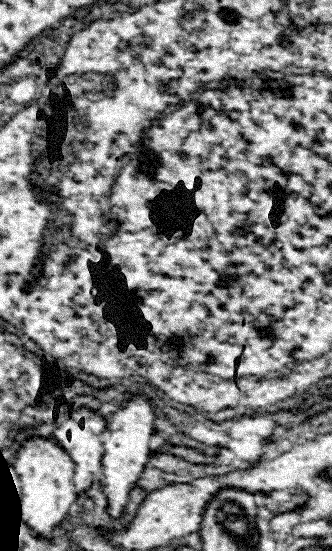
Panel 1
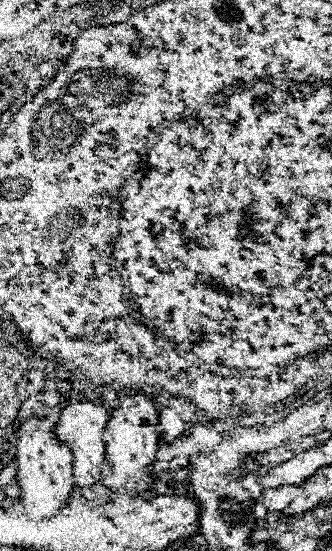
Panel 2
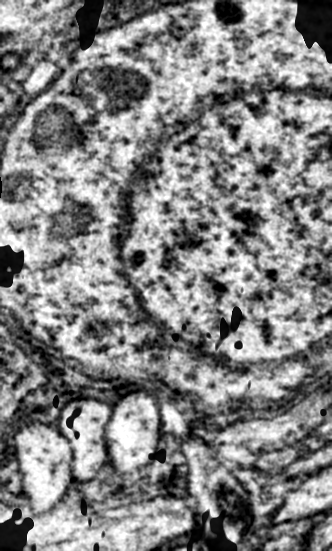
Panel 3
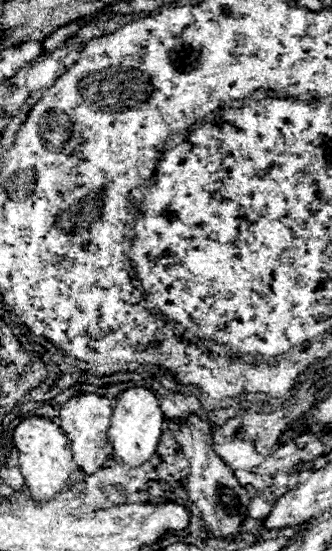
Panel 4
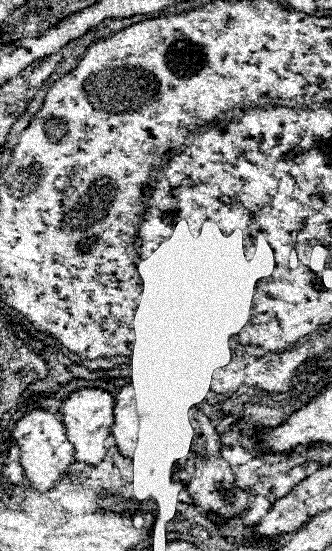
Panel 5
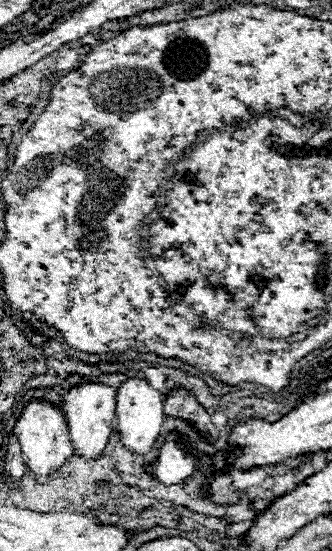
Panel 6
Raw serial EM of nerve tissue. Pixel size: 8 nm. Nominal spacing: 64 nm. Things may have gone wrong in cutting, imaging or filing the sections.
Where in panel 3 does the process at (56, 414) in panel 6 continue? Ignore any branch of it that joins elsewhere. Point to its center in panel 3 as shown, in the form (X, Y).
(45, 458)

